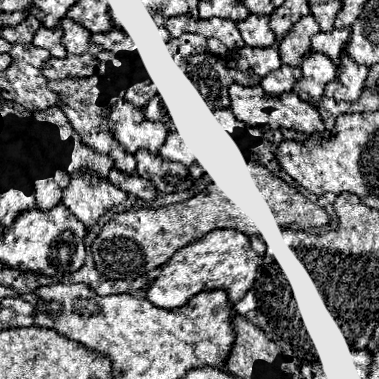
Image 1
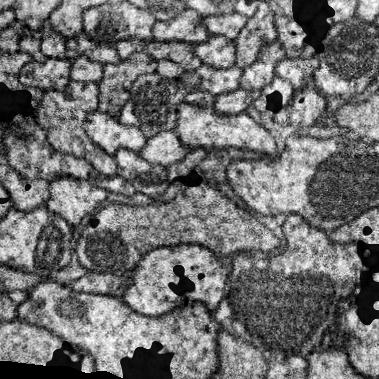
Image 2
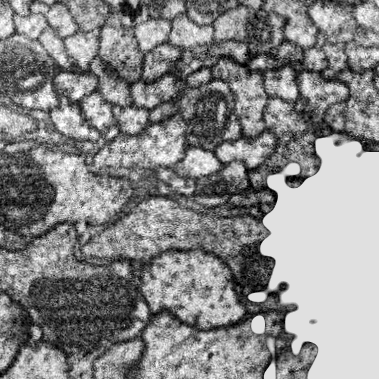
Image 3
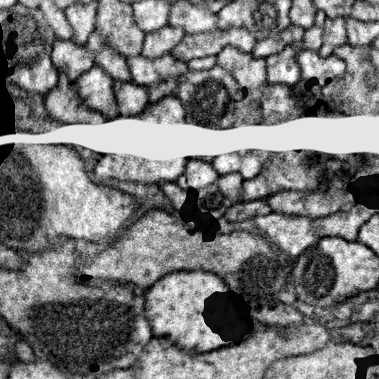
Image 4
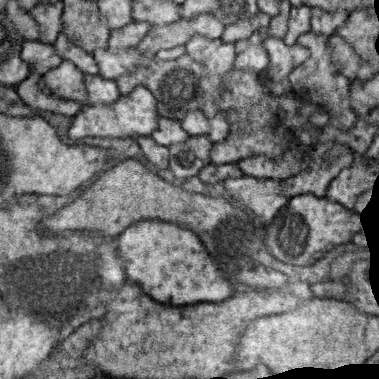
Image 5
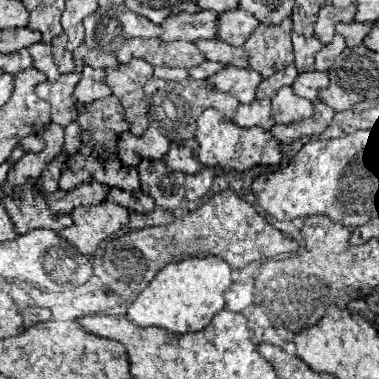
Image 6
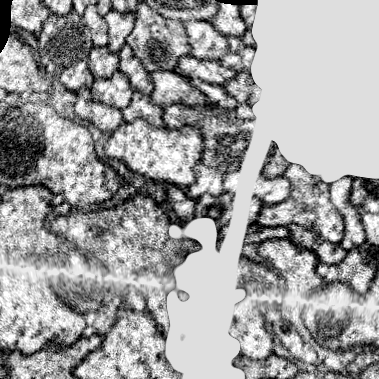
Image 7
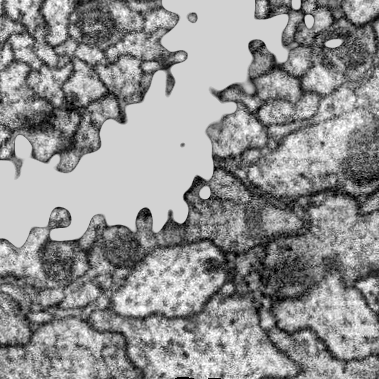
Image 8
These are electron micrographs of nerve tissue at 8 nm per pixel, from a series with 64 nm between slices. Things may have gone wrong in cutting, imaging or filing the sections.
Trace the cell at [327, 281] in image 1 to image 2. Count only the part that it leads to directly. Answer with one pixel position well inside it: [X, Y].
[288, 303]

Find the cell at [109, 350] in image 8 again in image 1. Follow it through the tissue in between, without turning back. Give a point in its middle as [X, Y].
[36, 359]

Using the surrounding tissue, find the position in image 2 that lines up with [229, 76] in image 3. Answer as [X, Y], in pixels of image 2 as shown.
[135, 68]

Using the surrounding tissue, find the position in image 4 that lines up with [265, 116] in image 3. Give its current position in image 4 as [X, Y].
[263, 104]

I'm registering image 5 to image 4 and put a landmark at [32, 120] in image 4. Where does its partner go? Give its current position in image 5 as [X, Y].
[5, 103]

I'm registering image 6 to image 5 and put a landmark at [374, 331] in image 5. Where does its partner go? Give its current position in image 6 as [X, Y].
[0, 353]

